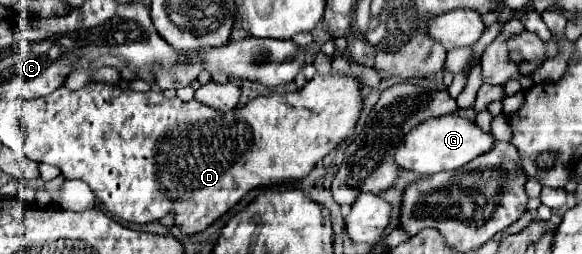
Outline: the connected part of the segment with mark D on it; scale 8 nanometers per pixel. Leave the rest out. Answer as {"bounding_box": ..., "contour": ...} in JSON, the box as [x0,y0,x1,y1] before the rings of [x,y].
{"bounding_box":[22,74,362,236],"contour":[[[316,74],[306,86],[298,92],[286,92],[286,94],[270,94],[270,96],[258,96],[250,100],[244,106],[238,106],[230,112],[214,112],[214,108],[206,108],[206,104],[198,104],[196,98],[184,102],[178,96],[176,98],[166,98],[162,92],[134,92],[134,90],[122,90],[118,86],[110,86],[104,82],[90,82],[84,88],[72,92],[64,86],[56,88],[52,94],[44,98],[34,98],[34,100],[24,100],[22,104],[22,116],[24,116],[24,152],[30,160],[34,162],[46,162],[52,166],[58,166],[64,178],[78,178],[84,180],[92,192],[98,196],[98,200],[106,206],[106,210],[122,220],[136,222],[136,224],[148,224],[164,218],[166,214],[174,216],[174,224],[180,228],[182,234],[192,236],[202,230],[206,230],[210,224],[214,224],[220,216],[224,216],[228,210],[232,210],[250,190],[260,188],[260,186],[272,186],[272,184],[284,184],[284,182],[294,182],[302,180],[310,174],[310,170],[336,146],[340,146],[356,126],[356,120],[362,110],[362,92],[360,92],[360,82],[342,76],[342,74]]]}

